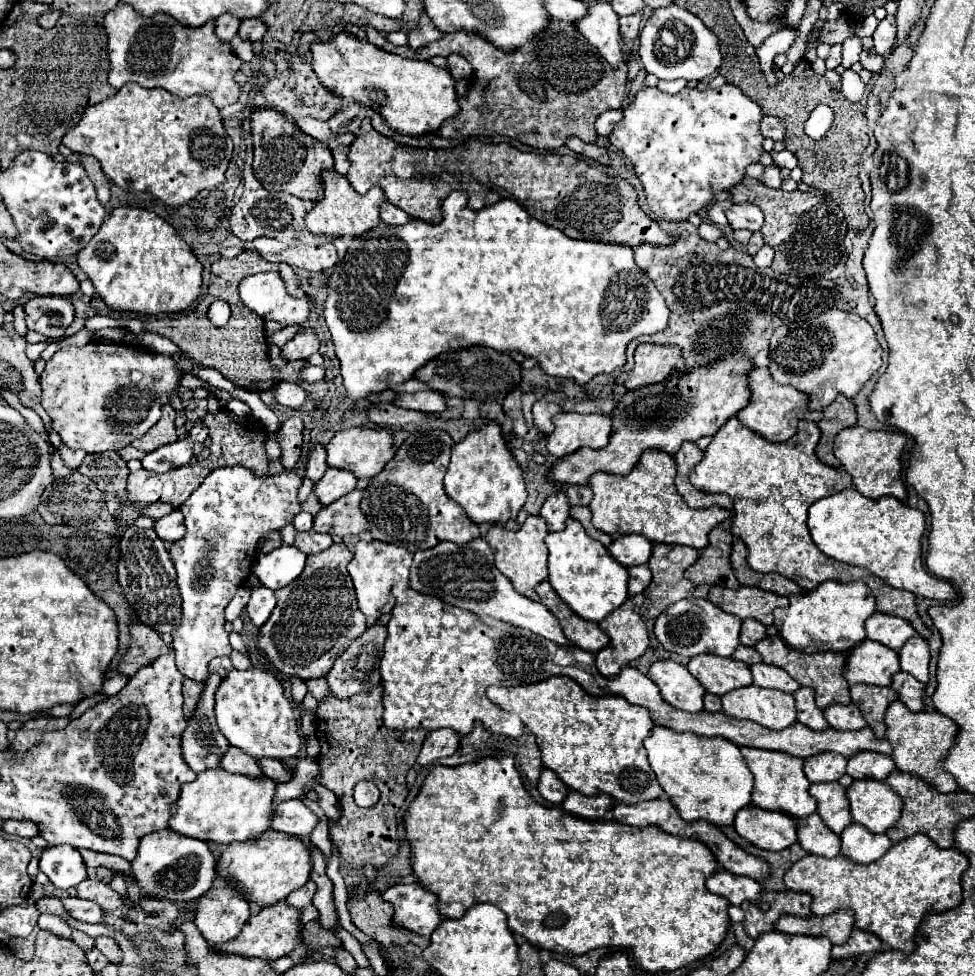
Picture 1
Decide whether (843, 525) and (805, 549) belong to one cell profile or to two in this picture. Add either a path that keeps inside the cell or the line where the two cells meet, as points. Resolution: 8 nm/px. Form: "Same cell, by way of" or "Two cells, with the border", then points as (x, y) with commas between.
Two cells, with the border (852, 487), (817, 500), (809, 508), (807, 526), (813, 542), (815, 542), (817, 548), (823, 554), (833, 558), (833, 560), (846, 562), (854, 566)

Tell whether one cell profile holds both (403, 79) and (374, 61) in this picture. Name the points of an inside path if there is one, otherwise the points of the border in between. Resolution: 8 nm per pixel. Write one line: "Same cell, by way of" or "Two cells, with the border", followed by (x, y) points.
Same cell, by way of (386, 74)

